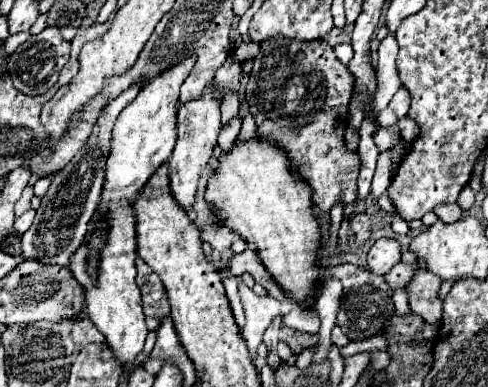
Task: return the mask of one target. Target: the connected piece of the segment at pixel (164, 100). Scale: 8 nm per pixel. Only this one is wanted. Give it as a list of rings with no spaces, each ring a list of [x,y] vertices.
[[[188,57],[180,61],[178,65],[166,69],[160,77],[150,81],[144,89],[140,89],[138,97],[122,109],[118,115],[118,121],[114,123],[114,133],[110,141],[110,155],[106,161],[106,177],[102,185],[102,197],[98,203],[98,209],[92,217],[92,227],[86,235],[86,245],[88,245],[88,257],[86,257],[86,267],[88,275],[96,281],[96,271],[100,263],[100,253],[104,249],[106,237],[108,237],[108,213],[110,213],[110,203],[126,199],[134,201],[146,181],[156,173],[156,169],[168,161],[174,141],[176,141],[176,101],[178,101],[178,91],[188,73],[194,67],[194,57]]]

